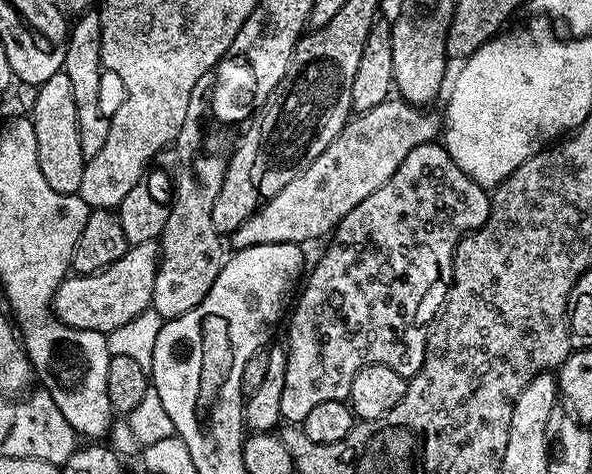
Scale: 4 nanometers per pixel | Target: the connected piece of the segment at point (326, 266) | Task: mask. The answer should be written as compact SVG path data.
M431 143L428 145L417 145L412 151L408 151L408 159L400 163L396 175L384 183L364 203L356 203L348 215L339 223L338 228L332 234L334 242L330 245L330 250L319 259L314 265L314 270L305 278L306 290L302 294L299 292L298 306L294 309L294 314L290 317L290 330L286 333L284 348L286 351L286 374L284 375L284 395L280 395L280 411L282 412L282 421L286 423L301 423L304 415L312 411L312 407L317 407L319 403L325 401L346 401L350 395L352 379L358 374L363 365L369 365L371 362L375 365L387 365L392 367L392 371L399 373L401 377L407 379L415 377L424 363L426 354L426 339L428 330L432 322L437 318L440 310L445 306L446 298L450 295L450 287L454 279L454 249L458 242L466 234L476 231L488 219L490 214L491 194L477 185L472 178L448 155L445 145L441 143Z

